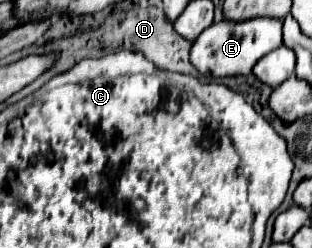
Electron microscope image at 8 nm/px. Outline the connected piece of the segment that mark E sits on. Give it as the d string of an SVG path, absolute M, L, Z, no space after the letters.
M255 17L247 21L219 21L207 27L193 43L191 49L191 63L199 69L199 73L211 73L213 77L227 77L227 75L249 75L255 63L283 45L283 21L271 17Z

